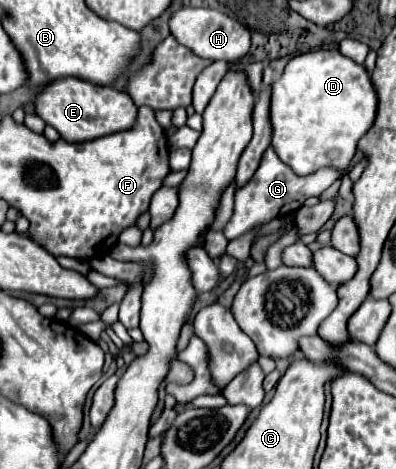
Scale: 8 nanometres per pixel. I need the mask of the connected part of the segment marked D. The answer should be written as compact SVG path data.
M311 50L291 58L279 80L271 84L271 148L295 174L307 176L319 170L319 166L331 166L343 172L357 152L359 138L373 126L377 112L375 88L369 74L361 64L343 56L339 50Z

